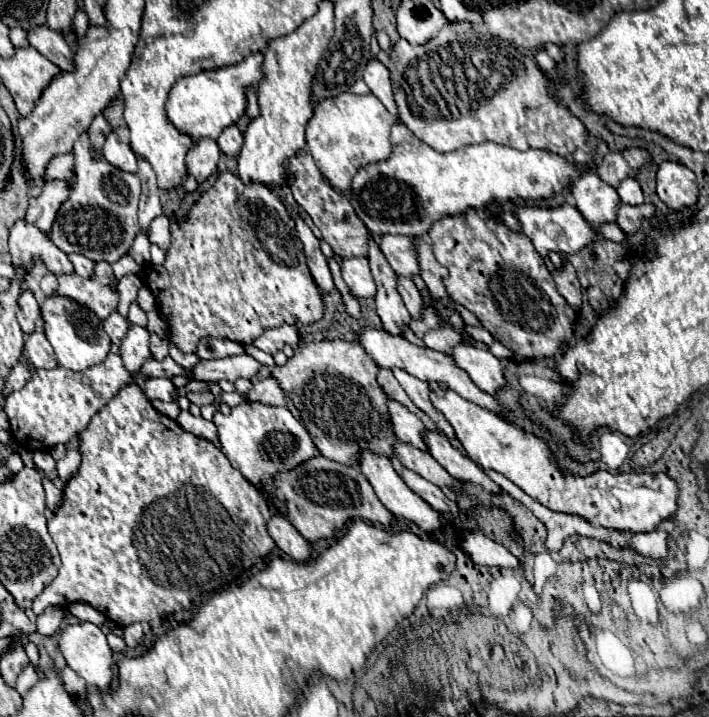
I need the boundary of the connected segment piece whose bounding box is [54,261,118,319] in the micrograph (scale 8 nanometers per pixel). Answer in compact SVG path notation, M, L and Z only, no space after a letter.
M100 261L94 265L90 277L80 277L76 273L58 275L58 289L54 295L74 299L92 309L100 319L106 319L118 307L118 279L114 277L110 263Z

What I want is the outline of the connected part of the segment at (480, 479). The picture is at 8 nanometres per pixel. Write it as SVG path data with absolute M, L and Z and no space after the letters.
M424 429L422 439L430 451L430 455L456 479L462 481L472 481L482 485L488 493L498 493L500 487L476 465L472 463L472 459L464 457L460 451L456 451L444 437L440 437L438 433L432 433L428 429Z

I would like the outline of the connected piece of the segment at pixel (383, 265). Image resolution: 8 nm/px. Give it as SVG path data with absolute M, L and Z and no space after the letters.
M370 239L370 269L378 287L376 293L376 313L384 323L384 329L392 335L400 335L400 327L408 327L410 313L406 311L398 291L396 291L396 273L388 267L380 247Z

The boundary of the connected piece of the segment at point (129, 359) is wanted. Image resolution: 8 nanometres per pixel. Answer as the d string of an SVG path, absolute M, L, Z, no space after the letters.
M132 325L126 333L126 337L122 339L120 345L120 357L126 365L126 369L136 375L136 371L142 367L144 359L150 357L150 349L148 349L148 329L136 327Z

